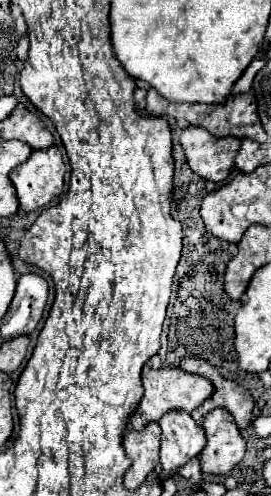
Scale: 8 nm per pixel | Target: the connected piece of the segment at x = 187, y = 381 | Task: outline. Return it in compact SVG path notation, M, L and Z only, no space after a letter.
M149 365L143 367L143 389L145 389L145 393L143 393L135 413L129 417L129 423L133 429L141 429L151 421L159 421L171 409L185 409L187 413L191 413L195 407L199 407L213 393L211 381L207 381L199 375L185 373L179 367L151 369Z

